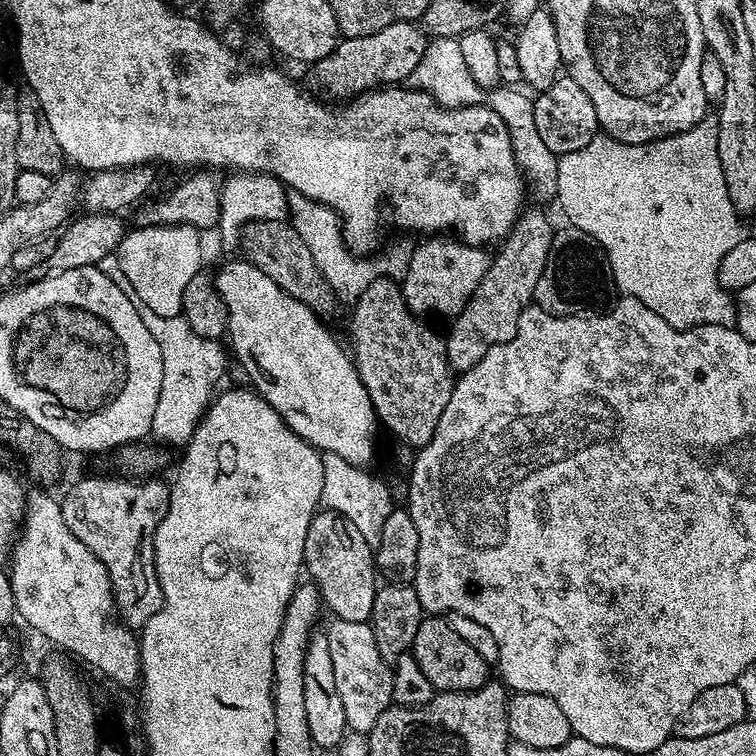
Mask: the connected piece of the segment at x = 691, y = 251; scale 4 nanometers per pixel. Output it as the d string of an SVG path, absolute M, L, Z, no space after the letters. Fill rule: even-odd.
M705 118L698 121L694 126L690 126L690 130L685 132L676 132L672 136L664 136L660 140L652 140L649 144L627 144L621 140L616 140L612 136L607 134L598 134L593 140L586 146L582 146L582 150L574 150L570 154L561 156L558 159L558 186L556 187L556 200L562 211L568 215L567 223L574 228L581 228L586 230L586 234L590 234L599 242L601 248L604 249L604 255L608 257L608 268L612 272L612 283L617 289L625 296L633 296L636 300L642 301L646 306L650 306L650 310L654 310L654 314L658 314L666 322L670 322L675 328L694 328L698 324L727 324L729 326L735 325L736 322L736 306L733 297L721 286L718 282L718 266L722 262L722 258L727 254L727 250L722 246L722 240L720 240L720 216L716 214L716 204L720 206L720 202L716 200L714 204L682 204L682 198L676 198L674 194L666 194L666 178L662 178L666 174L666 168L670 170L676 170L678 172L688 172L684 168L690 168L690 172L722 172L722 162L718 162L718 126L716 120L712 118ZM692 138L702 138L706 142L706 168L704 166L698 166L698 160L690 162L692 166L688 166L688 160L684 160L684 156L680 154L682 148L686 148L682 142L688 142ZM692 208L692 212L700 212L700 230L702 234L698 238L688 238L686 240L686 234L682 232L682 220L688 220L688 218L682 218L682 210L688 210Z

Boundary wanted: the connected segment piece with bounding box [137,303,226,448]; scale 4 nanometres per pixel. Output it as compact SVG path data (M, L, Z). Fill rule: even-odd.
M137 305L139 317L153 335L162 353L162 390L151 423L151 435L159 443L169 446L185 447L193 430L213 397L214 384L221 378L226 368L226 356L217 340L202 338L183 315L164 316L155 314L150 306Z

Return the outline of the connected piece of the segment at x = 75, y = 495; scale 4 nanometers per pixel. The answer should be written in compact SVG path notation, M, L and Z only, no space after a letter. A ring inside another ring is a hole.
M111 475L88 476L78 481L62 496L60 509L74 538L78 538L78 542L86 545L106 566L119 619L129 628L140 630L164 605L162 586L156 573L154 534L168 509L170 488L160 478Z

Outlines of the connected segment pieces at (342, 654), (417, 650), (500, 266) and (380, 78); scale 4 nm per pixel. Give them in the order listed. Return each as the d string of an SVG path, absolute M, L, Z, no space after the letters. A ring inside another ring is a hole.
M333 619L332 625L326 628L328 645L330 646L330 659L334 665L334 679L338 685L338 694L342 697L342 707L346 710L346 722L353 732L372 731L374 722L382 718L387 708L393 707L392 703L392 670L389 661L378 654L378 642L374 642L374 630L371 623L346 622L345 620Z
M425 615L418 626L418 634L414 634L410 655L418 662L418 666L422 666L422 674L430 678L437 693L473 692L489 683L489 664L455 632L454 626L450 626L450 622L443 615Z
M532 208L529 212L521 211L517 215L511 232L504 237L499 245L499 248L501 247L500 253L491 257L482 282L478 282L474 294L468 297L468 302L464 305L464 309L455 313L453 320L456 321L453 322L448 336L446 332L448 364L452 367L453 373L468 372L475 364L482 362L482 358L486 358L486 354L491 348L498 346L502 342L510 342L510 338L514 338L518 334L518 318L522 314L522 310L533 303L538 278L542 274L542 270L546 266L546 258L550 254L553 235L554 227L552 228L547 214L542 209Z
M395 20L386 26L386 30L341 39L332 53L315 61L316 84L322 91L337 96L337 101L340 102L381 86L399 85L407 81L414 66L422 62L422 54L426 54L428 42L429 37L423 27L411 20Z

